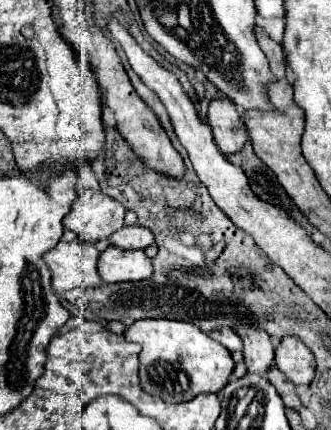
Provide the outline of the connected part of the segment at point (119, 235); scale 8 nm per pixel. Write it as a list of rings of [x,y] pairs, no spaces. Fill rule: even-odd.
[[[131,225],[111,233],[107,239],[111,245],[121,249],[145,249],[153,243],[153,233],[141,225]]]

